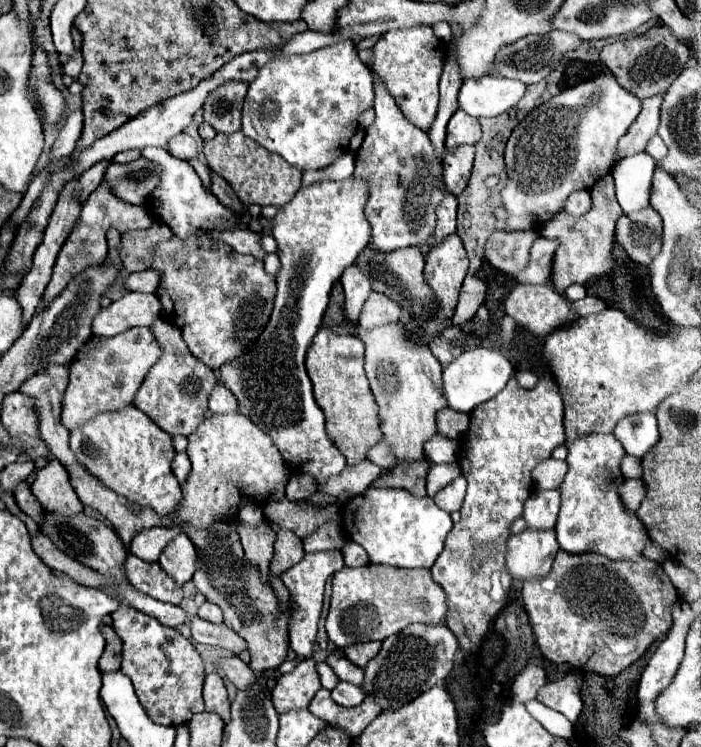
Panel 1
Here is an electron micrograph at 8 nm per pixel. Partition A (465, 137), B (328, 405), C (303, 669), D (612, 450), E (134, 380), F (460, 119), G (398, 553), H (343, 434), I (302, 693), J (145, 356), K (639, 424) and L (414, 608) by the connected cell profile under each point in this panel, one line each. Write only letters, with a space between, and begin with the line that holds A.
A F
B H
C I
D
E J
G
K
L

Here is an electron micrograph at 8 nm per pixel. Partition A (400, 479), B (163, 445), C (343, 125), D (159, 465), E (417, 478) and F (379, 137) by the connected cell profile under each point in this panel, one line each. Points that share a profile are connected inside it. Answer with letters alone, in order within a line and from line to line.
A E
B D
C
F

